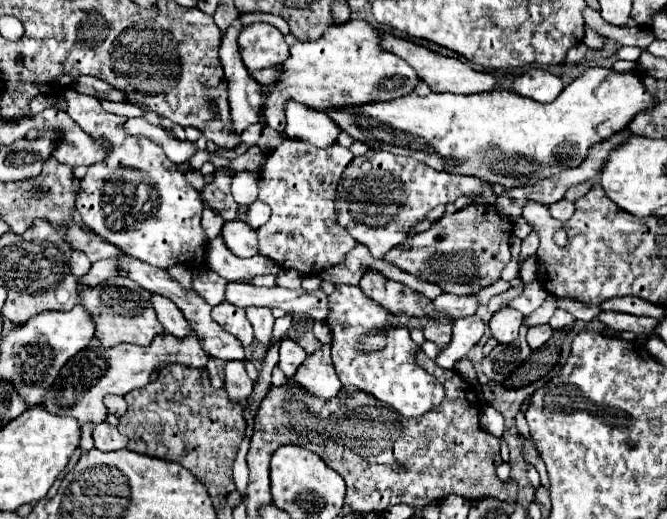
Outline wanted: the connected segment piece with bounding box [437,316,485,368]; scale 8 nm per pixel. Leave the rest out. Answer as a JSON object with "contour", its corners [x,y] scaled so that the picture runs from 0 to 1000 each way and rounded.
{"contour":[[[700,609],[700,613],[682,617],[676,663],[673,663],[670,674],[664,674],[655,686],[655,705],[661,705],[661,709],[679,709],[679,701],[685,694],[691,694],[694,686],[700,686],[703,674],[721,655],[724,632],[727,632],[727,624],[715,609]]]}

